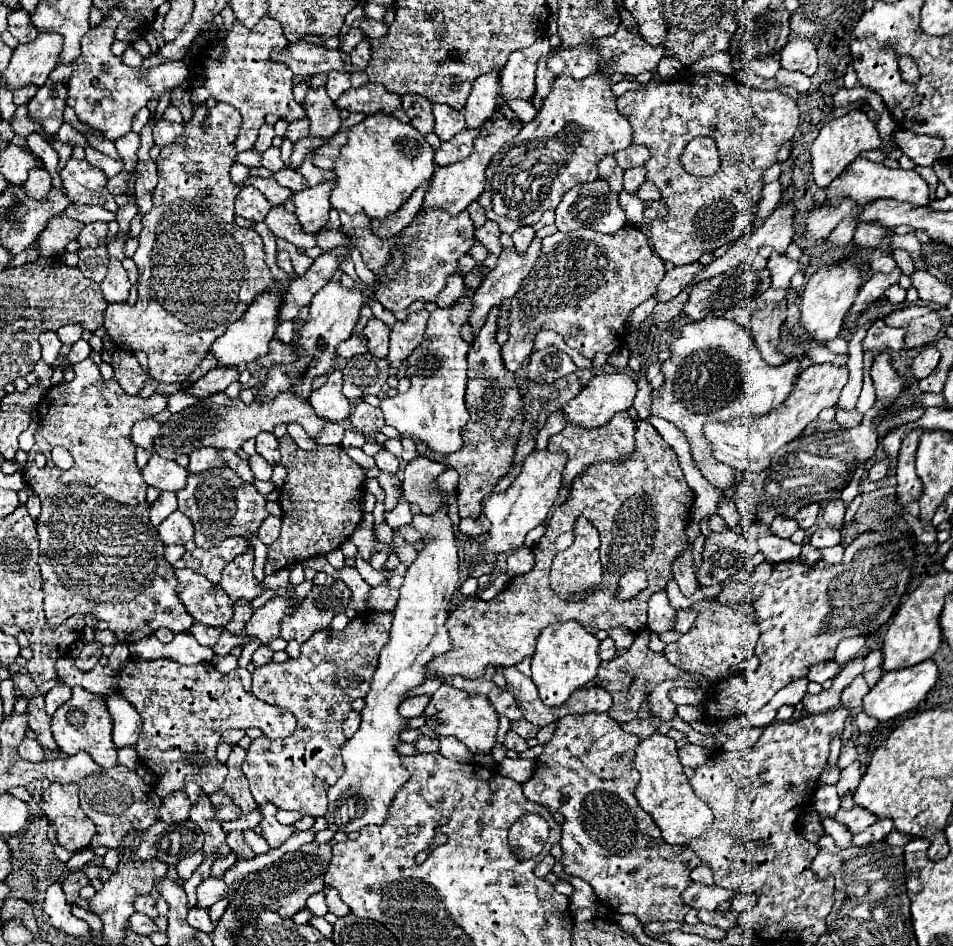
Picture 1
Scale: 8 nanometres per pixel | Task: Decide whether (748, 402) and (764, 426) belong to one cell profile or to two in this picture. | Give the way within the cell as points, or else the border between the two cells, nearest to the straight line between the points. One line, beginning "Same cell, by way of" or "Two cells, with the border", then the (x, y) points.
Two cells, with the border (733, 419), (741, 417), (741, 421), (745, 423), (745, 421), (751, 421), (751, 419), (767, 415), (767, 413), (779, 407), (782, 403)

